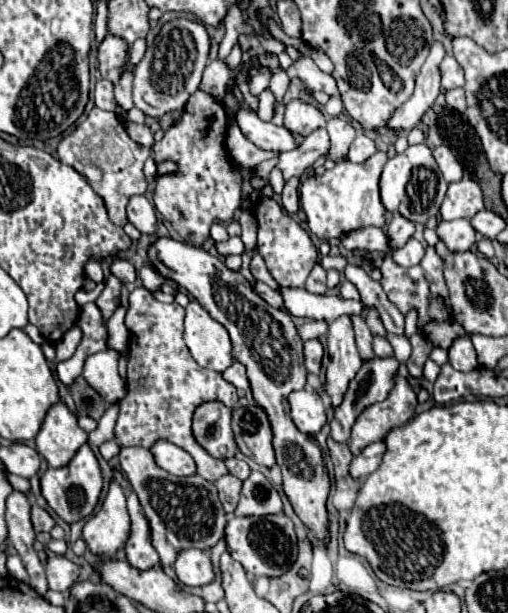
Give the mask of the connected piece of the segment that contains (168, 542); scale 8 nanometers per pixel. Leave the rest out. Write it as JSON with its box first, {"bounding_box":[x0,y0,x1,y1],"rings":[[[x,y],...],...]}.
{"bounding_box":[120,447,226,565],"rings":[[[124,447],[120,449],[120,469],[126,475],[128,483],[136,491],[144,515],[150,523],[152,531],[152,545],[160,555],[162,565],[172,565],[176,553],[188,547],[208,549],[218,539],[224,537],[226,513],[218,501],[216,487],[202,479],[200,475],[194,477],[176,477],[168,471],[160,469],[154,461],[150,449],[144,447]]]}

